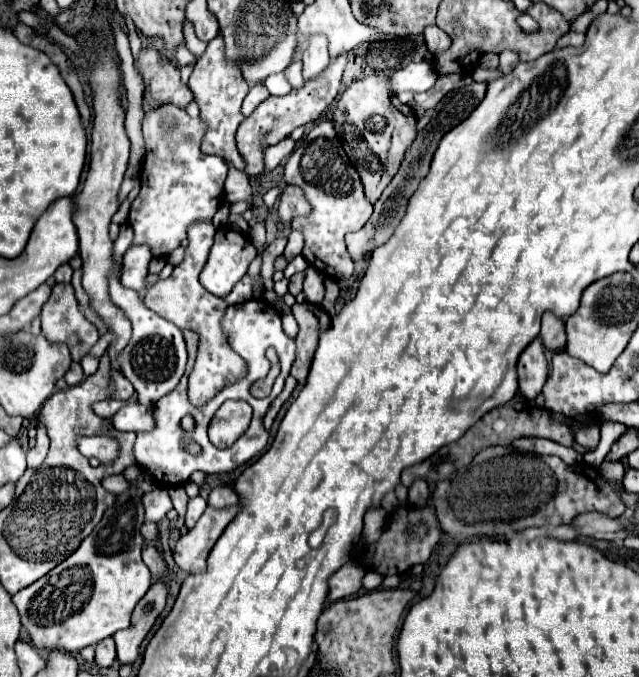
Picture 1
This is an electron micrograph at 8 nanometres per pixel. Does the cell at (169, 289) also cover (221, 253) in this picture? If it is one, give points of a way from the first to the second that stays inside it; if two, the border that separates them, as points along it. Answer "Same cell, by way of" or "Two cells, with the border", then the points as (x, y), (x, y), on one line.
Two cells, with the border (216, 230), (214, 245), (209, 253), (207, 264), (201, 271), (200, 282), (210, 294), (216, 295), (222, 300), (224, 299)

